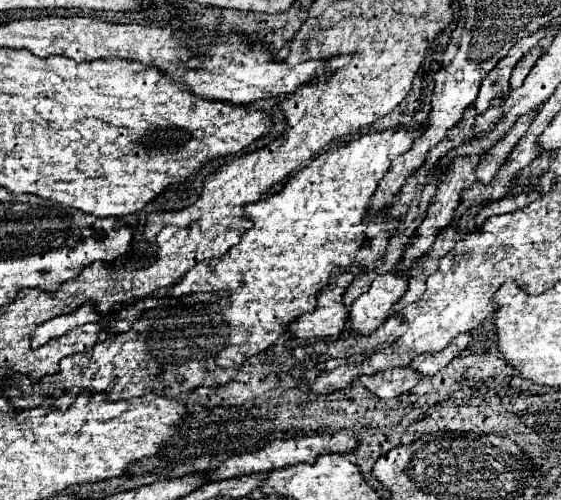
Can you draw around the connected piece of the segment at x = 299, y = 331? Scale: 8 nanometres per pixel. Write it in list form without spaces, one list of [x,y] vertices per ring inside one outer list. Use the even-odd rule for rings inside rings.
[[[340,274],[330,280],[328,286],[318,294],[318,306],[314,312],[302,314],[296,322],[288,324],[288,334],[294,338],[332,338],[340,336],[348,322],[348,308],[342,304],[342,294],[354,274]]]

